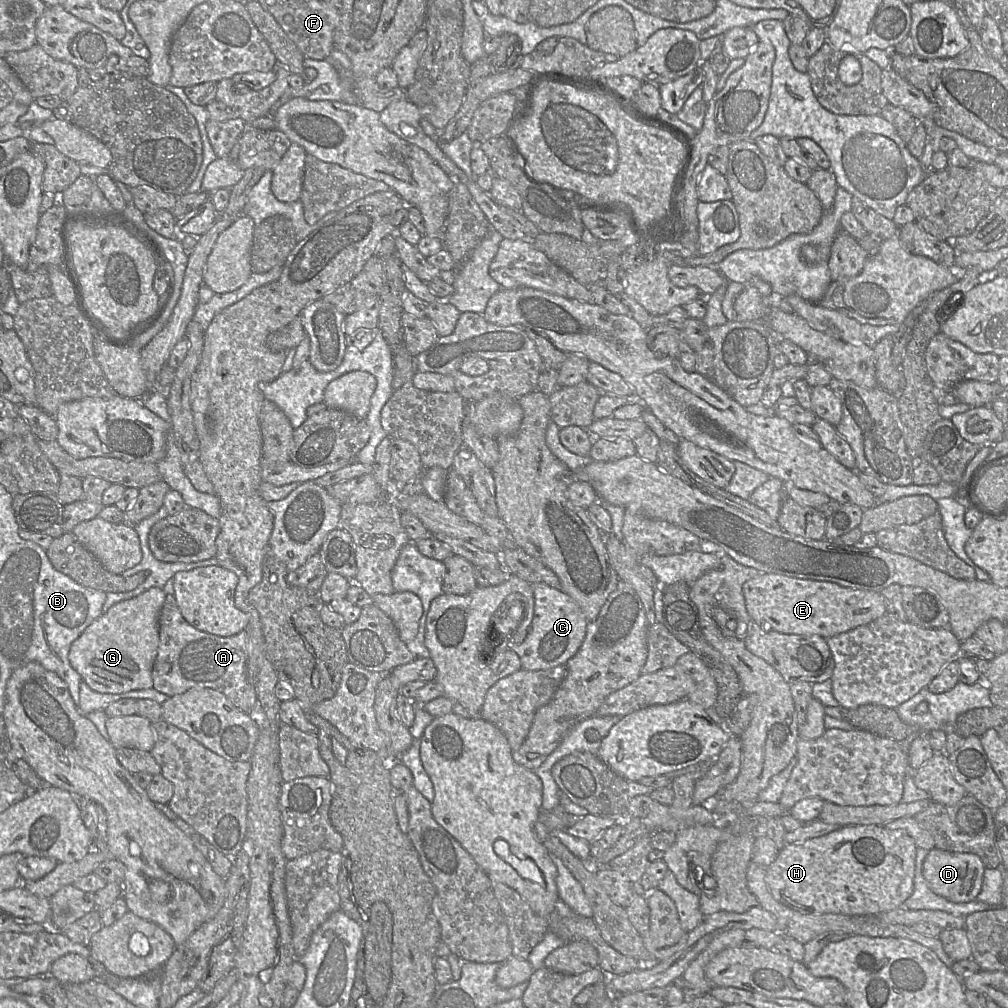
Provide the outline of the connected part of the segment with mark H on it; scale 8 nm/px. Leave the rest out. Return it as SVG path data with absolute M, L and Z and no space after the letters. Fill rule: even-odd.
M846 825L821 837L786 844L766 869L765 883L776 901L803 914L876 916L899 908L912 895L916 849L903 830Z

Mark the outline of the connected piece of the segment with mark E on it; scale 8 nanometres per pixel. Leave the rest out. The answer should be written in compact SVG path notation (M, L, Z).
M760 573L743 584L745 606L752 620L783 634L814 634L825 639L866 625L886 613L879 592L852 589L829 581Z

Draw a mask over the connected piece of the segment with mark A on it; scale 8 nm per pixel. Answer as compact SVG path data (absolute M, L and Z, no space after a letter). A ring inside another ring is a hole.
M166 595L159 617L159 647L152 668L153 689L175 696L192 688L212 688L223 693L230 702L246 713L257 703L257 695L249 682L247 662L250 637L244 630L229 637L200 631L182 616L173 595Z

